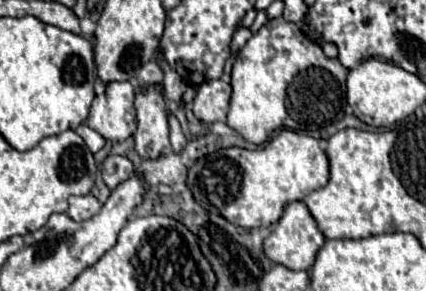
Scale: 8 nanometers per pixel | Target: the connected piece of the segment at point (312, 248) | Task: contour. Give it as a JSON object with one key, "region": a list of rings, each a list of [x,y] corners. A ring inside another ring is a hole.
{"region":[[[291,202],[291,204],[285,206],[283,216],[273,226],[271,234],[263,240],[263,252],[267,254],[267,258],[271,258],[271,262],[283,264],[289,270],[309,270],[315,262],[317,250],[323,244],[325,244],[325,238],[319,232],[319,228],[317,228],[313,216],[309,214],[307,206],[303,202]]]}

